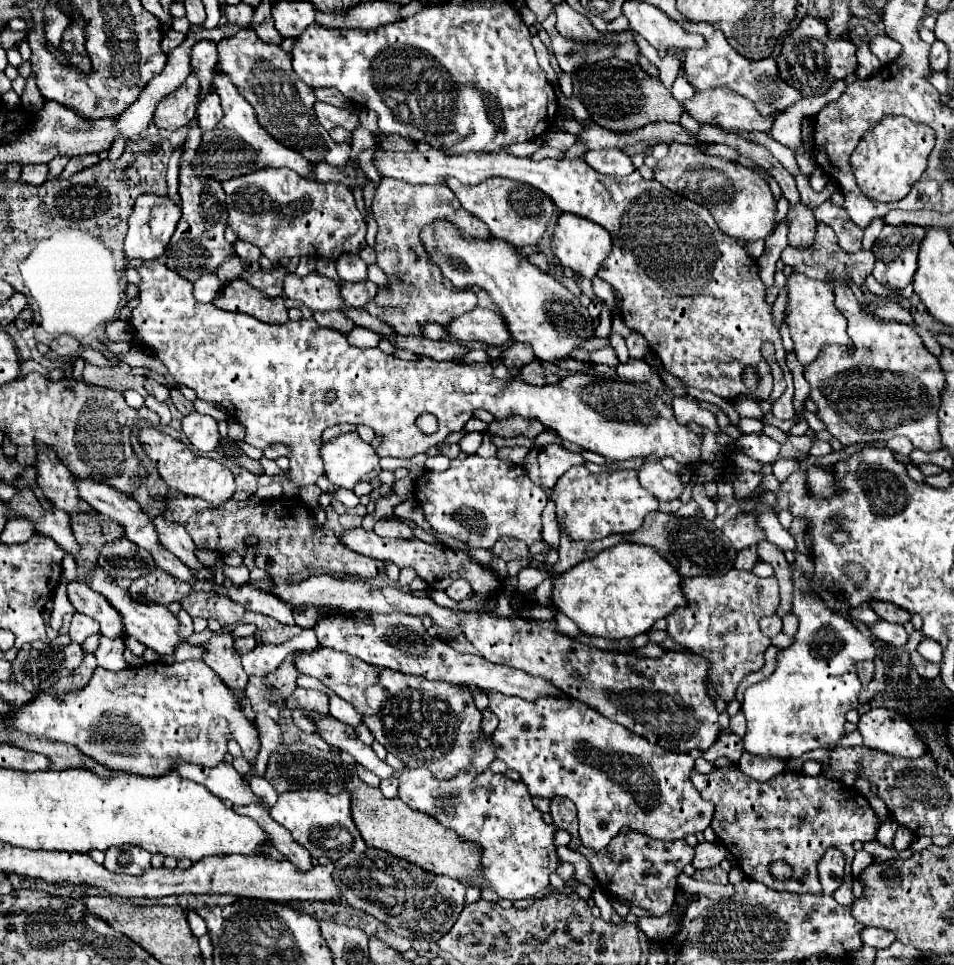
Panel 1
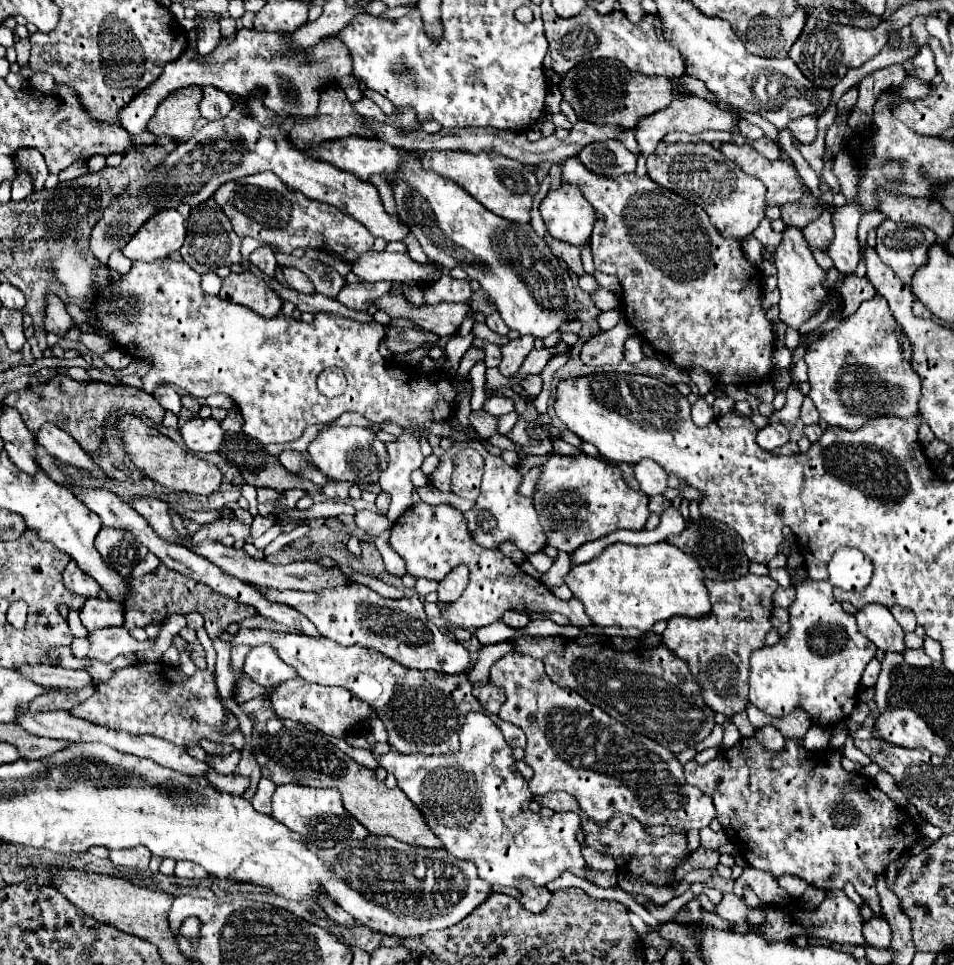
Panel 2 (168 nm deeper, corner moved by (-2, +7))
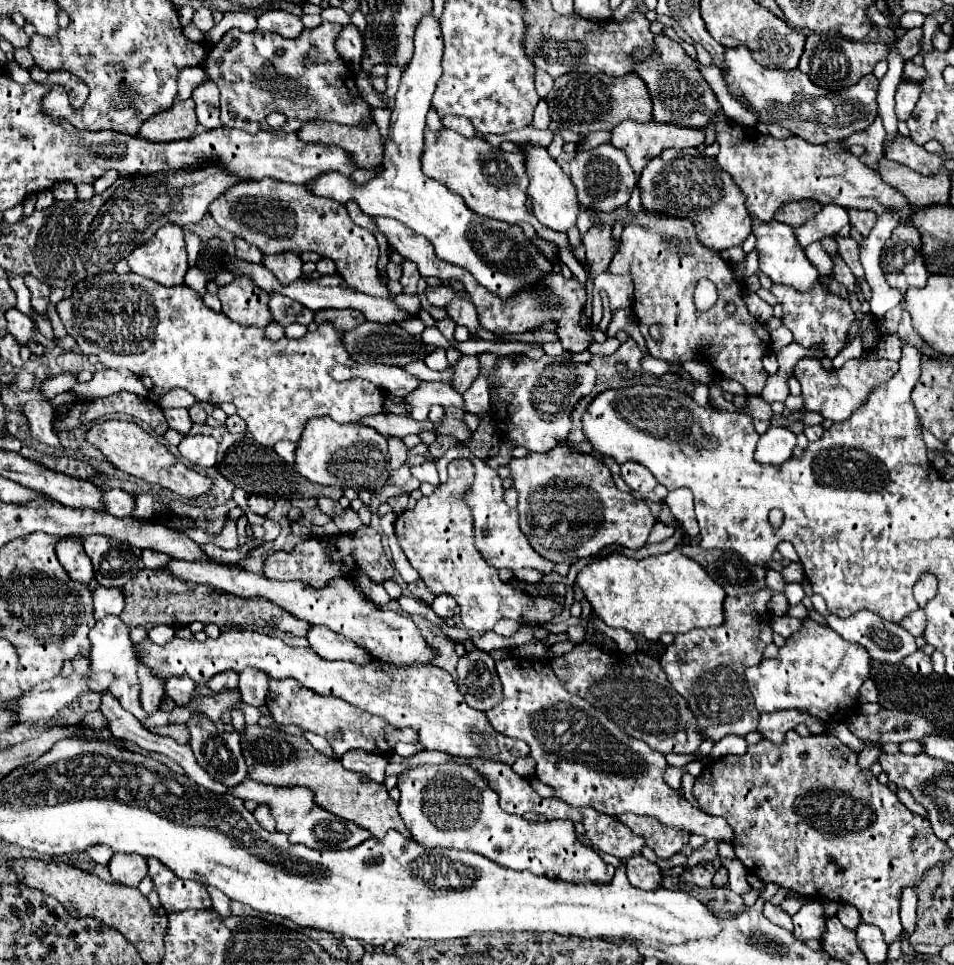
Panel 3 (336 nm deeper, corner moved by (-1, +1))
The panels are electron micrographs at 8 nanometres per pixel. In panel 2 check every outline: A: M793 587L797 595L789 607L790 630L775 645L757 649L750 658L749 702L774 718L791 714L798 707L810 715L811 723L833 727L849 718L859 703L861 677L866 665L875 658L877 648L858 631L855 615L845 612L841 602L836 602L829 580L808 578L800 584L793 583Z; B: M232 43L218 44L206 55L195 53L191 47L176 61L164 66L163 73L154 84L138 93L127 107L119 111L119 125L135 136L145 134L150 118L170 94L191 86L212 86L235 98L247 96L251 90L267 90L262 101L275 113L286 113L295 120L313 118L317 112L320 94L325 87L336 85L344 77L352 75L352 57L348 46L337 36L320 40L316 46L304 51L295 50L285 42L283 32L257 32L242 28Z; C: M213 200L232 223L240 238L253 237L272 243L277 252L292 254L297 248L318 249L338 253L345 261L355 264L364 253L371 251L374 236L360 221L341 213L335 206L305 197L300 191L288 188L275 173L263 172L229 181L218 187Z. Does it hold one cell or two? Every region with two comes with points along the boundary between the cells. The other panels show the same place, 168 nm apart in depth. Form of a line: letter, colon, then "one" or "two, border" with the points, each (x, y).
A: one
B: one
C: one

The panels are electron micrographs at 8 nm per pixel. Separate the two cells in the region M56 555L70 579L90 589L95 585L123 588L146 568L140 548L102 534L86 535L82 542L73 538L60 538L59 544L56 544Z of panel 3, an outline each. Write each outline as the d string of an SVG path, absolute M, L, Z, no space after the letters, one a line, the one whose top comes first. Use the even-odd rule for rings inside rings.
M86 535L82 539L85 553L91 559L96 585L123 588L145 570L142 550L107 535Z
M60 538L59 544L56 544L56 555L73 582L94 588L96 580L93 565L84 551L82 542L73 538Z

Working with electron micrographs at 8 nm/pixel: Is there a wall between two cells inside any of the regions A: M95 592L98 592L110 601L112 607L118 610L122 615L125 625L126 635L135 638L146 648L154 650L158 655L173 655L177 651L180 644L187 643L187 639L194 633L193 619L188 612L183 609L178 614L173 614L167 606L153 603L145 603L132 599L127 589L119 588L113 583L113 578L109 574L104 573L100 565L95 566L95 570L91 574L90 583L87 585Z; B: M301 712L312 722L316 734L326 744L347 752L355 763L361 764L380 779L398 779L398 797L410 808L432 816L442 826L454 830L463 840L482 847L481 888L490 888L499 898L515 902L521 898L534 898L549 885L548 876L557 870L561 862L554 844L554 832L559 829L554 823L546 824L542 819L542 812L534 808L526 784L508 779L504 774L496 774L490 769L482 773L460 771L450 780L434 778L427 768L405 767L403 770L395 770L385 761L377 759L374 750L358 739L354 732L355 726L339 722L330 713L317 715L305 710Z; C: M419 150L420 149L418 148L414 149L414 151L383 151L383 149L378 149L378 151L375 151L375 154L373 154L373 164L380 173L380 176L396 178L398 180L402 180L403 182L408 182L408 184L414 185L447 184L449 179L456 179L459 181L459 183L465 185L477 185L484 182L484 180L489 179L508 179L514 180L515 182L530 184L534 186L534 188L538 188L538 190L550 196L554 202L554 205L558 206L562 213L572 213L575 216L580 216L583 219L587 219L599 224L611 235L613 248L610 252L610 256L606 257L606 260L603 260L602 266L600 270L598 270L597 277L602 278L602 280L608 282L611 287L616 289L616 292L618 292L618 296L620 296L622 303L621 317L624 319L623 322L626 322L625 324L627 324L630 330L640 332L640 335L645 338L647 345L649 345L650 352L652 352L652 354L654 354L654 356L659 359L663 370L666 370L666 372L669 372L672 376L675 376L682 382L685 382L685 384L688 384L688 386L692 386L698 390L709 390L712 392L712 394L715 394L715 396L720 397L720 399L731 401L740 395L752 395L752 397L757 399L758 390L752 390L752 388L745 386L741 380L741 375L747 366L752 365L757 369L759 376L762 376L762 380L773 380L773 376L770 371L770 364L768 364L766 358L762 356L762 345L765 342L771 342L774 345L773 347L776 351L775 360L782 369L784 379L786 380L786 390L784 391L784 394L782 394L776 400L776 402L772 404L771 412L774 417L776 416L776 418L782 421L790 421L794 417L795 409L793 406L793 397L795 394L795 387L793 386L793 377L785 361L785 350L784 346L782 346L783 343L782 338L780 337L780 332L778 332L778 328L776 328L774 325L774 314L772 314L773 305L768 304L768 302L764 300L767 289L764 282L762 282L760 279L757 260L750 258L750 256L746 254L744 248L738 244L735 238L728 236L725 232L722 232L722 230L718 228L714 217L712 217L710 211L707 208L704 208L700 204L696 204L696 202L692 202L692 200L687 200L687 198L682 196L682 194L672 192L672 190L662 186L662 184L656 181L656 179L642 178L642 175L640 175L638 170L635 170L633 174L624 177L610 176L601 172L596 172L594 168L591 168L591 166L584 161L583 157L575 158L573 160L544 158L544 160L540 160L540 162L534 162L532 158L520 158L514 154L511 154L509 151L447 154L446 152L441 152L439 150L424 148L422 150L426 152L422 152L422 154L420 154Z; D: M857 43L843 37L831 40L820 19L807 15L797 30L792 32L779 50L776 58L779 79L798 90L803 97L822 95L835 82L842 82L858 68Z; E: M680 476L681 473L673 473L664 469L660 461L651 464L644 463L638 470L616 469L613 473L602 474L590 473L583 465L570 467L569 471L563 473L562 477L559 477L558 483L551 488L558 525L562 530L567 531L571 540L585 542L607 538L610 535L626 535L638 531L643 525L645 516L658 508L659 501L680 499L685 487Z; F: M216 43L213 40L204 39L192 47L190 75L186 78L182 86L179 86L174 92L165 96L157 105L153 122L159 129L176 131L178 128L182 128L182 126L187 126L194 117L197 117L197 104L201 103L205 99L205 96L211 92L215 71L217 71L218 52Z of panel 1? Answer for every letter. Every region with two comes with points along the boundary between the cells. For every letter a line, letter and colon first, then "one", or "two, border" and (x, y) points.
A: two, border (177, 614), (177, 618), (180, 621), (179, 632), (186, 639)
B: one
C: one
D: one
E: two, border (637, 470), (638, 480), (658, 501)
F: two, border (191, 73), (198, 80), (196, 96), (199, 102)

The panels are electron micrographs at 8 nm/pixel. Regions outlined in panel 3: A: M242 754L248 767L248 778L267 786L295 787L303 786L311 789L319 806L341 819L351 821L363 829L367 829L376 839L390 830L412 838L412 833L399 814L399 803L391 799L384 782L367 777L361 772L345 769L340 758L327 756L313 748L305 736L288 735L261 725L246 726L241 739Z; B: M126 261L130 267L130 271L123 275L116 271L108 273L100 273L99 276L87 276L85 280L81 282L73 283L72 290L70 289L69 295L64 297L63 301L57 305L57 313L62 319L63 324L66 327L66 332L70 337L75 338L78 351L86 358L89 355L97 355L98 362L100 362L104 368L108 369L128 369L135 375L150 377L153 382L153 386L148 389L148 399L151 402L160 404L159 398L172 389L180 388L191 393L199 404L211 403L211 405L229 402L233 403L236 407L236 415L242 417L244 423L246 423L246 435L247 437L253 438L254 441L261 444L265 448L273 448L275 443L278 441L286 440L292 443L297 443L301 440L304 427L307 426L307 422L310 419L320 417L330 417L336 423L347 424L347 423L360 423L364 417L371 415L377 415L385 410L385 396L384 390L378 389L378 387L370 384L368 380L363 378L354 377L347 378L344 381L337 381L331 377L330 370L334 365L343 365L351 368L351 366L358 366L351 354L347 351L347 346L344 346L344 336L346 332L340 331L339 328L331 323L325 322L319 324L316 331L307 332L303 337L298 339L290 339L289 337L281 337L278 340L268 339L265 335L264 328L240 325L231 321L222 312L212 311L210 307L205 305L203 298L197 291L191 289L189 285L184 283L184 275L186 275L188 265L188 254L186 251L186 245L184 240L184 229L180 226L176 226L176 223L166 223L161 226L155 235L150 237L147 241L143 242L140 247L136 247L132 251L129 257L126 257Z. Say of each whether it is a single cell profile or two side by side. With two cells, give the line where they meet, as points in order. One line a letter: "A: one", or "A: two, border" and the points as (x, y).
A: one
B: two, border (131, 272), (152, 278), (165, 286), (183, 283)

